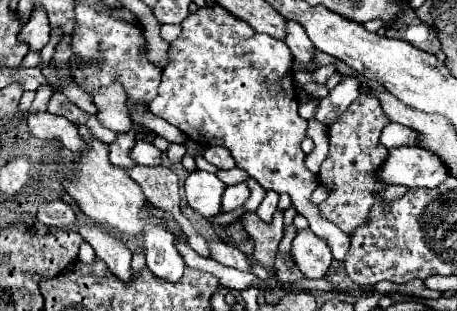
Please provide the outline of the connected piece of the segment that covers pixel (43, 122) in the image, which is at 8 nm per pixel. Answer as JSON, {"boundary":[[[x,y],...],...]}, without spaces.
{"boundary":[[[30,112],[26,116],[26,124],[28,124],[28,132],[34,138],[50,138],[56,136],[60,140],[64,140],[62,144],[68,148],[68,152],[72,154],[80,154],[88,148],[86,142],[79,135],[78,126],[66,118],[60,118],[56,114],[46,112]]]}

